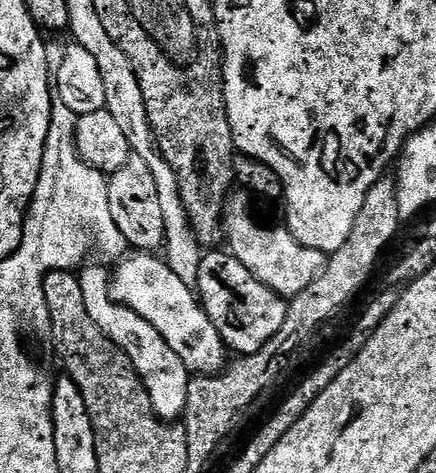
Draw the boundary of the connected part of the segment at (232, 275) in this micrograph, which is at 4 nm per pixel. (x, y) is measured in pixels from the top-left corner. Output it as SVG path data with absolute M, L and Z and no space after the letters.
M244 264L240 266L201 266L203 267L203 288L197 292L199 302L207 298L207 303L202 307L204 309L211 306L209 314L227 314L227 310L219 310L219 306L227 306L227 294L231 294L231 302L239 302L239 290L227 290L227 286L239 286L239 282L243 282L243 286L247 286L247 290L251 290L251 294L255 294L255 302L251 302L251 306L255 306L255 318L251 318L251 314L247 314L247 310L243 310L243 322L219 322L217 326L223 326L223 333L220 336L227 334L227 338L231 338L232 351L237 352L236 355L244 356L256 353L262 346L269 341L270 336L281 331L281 326L285 324L287 318L287 309L284 299L272 291L267 294L269 287L265 287L264 282L259 286L255 286L255 282L251 282L251 278L247 278L247 274L243 274L246 268Z

